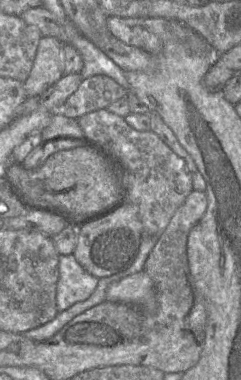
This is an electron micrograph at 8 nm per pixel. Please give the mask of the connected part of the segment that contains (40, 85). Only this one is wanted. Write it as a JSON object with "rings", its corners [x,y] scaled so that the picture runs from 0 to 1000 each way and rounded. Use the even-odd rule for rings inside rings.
{"rings":[[[178,95],[158,116],[133,182],[95,216],[116,255],[178,245],[266,197],[261,113]]]}

